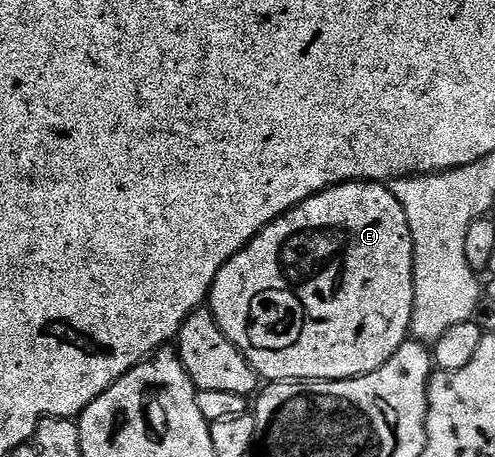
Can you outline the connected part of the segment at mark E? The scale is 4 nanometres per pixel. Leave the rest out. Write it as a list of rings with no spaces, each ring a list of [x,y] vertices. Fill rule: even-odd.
[[[343,182],[340,186],[332,186],[329,190],[323,190],[320,194],[310,196],[302,204],[298,204],[292,210],[287,210],[280,218],[275,218],[268,227],[258,236],[254,236],[254,240],[250,240],[241,250],[230,260],[226,260],[226,264],[222,264],[222,268],[218,272],[218,276],[214,280],[212,290],[208,293],[207,305],[212,311],[214,320],[218,320],[218,328],[222,328],[222,332],[226,332],[226,336],[234,345],[246,356],[249,364],[256,369],[261,379],[267,380],[269,383],[274,382],[337,382],[338,380],[346,380],[347,378],[361,378],[363,374],[374,372],[378,368],[382,368],[382,364],[386,364],[386,360],[390,360],[394,356],[394,352],[398,352],[398,348],[402,343],[409,341],[410,331],[412,328],[412,313],[414,312],[414,280],[412,273],[414,272],[414,244],[410,236],[410,224],[406,224],[406,212],[402,208],[402,204],[398,204],[398,200],[394,200],[391,189],[387,185],[379,182]]]

